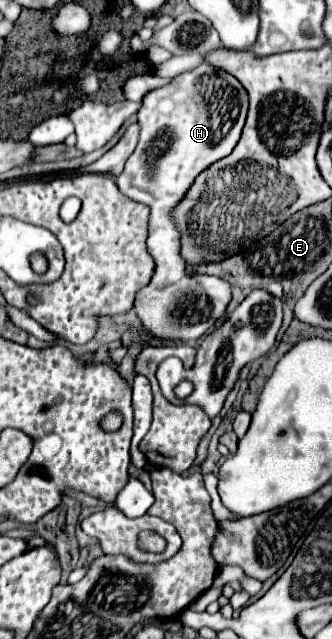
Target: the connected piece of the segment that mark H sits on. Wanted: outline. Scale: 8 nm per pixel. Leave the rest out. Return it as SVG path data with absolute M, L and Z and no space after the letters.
M201 63L197 69L175 77L171 85L147 93L137 113L141 137L115 181L121 193L151 209L147 251L155 261L155 273L149 285L135 295L135 313L155 339L195 341L215 325L231 301L231 289L225 279L189 271L181 257L181 233L171 213L197 175L235 149L245 127L247 107L247 91L233 75Z

